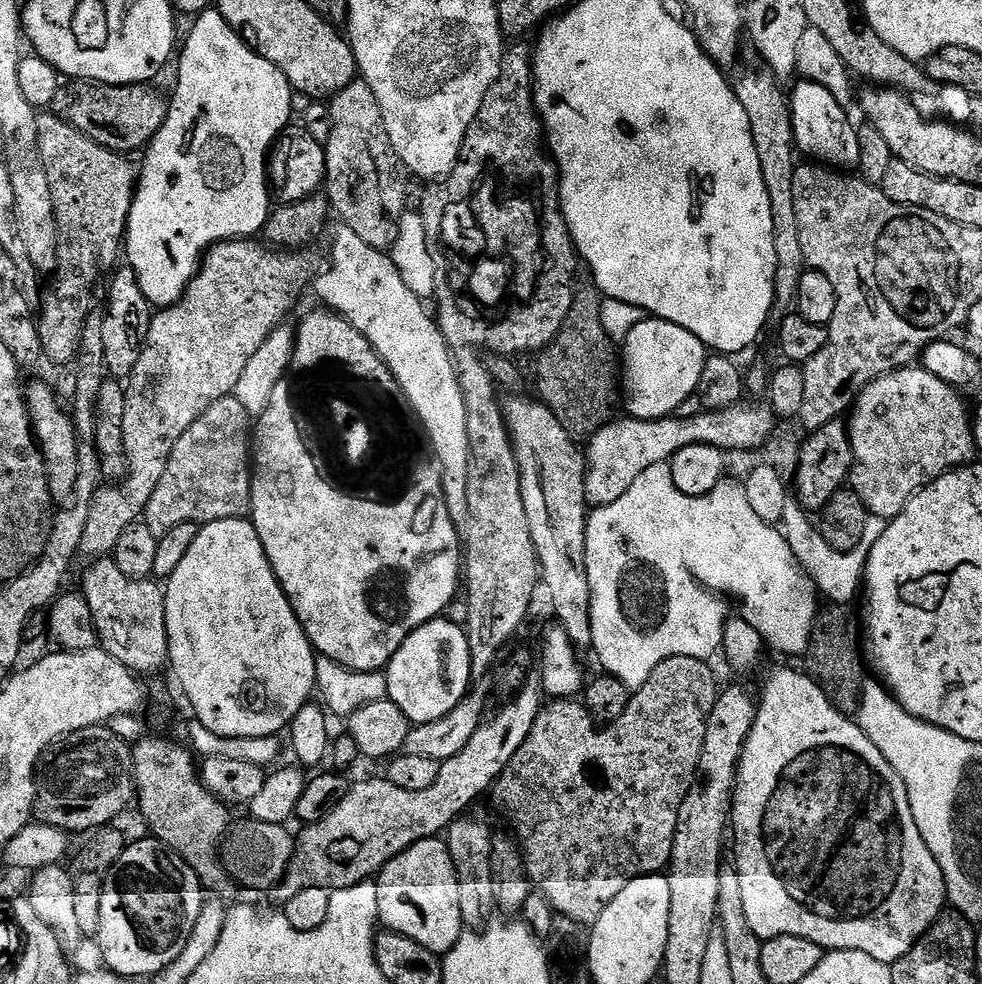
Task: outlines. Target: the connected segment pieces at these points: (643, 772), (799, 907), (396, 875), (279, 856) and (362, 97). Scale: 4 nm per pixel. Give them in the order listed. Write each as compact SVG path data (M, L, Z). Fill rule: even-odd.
M675 656L666 658L650 674L650 678L640 688L632 692L632 701L626 710L612 724L598 727L592 715L588 713L583 703L576 698L552 698L541 708L526 742L518 749L518 754L510 758L510 766L492 785L490 796L496 799L500 808L505 808L512 815L514 835L524 849L524 867L527 868L529 877L538 885L539 891L552 903L553 912L570 918L574 922L585 926L595 924L596 920L634 882L639 876L654 876L663 873L672 861L674 850L674 830L678 830L678 810L682 810L682 798L690 790L696 777L698 758L702 754L702 741L706 738L706 722L710 722L710 710L714 710L714 702L718 695L716 676L707 659L699 656Z
M776 668L769 674L768 681L764 684L764 689L758 692L756 721L746 738L740 765L736 771L736 791L732 793L730 828L733 833L736 831L736 857L734 857L734 863L738 874L738 882L742 882L742 906L746 906L746 922L750 922L750 930L754 930L754 934L759 936L761 941L769 940L775 936L801 936L802 938L810 938L810 942L820 945L825 950L870 954L870 958L891 966L898 958L902 958L902 954L906 954L916 945L918 938L922 938L922 934L926 934L926 930L930 930L930 926L940 917L941 912L945 911L948 891L942 874L942 866L938 866L934 854L930 854L930 846L926 846L926 842L922 839L922 834L918 834L918 822L914 822L914 814L910 810L908 791L904 785L904 780L898 778L894 766L890 766L890 762L886 762L886 758L882 758L882 750L878 750L878 746L874 746L874 742L870 742L870 738L866 738L866 734L860 729L859 723L851 715L839 712L828 701L823 690L816 685L816 681L803 671L800 672L795 672L792 668Z
M443 839L410 845L378 873L375 882L375 913L387 931L402 934L437 954L449 952L466 931L462 910L458 910L458 878Z
M253 818L246 819L245 824L240 824L229 831L222 844L222 863L224 869L231 874L241 889L253 888L256 892L267 893L280 883L280 879L286 874L286 870L292 861L292 850L294 847L293 833L288 833L288 828L283 824L274 822L262 822Z
M357 78L331 97L330 107L332 129L324 145L324 179L331 211L340 215L339 223L350 226L366 246L391 250L394 242L398 242L400 220L409 207L409 177L398 154L394 154L394 146L390 146L390 134L386 134L378 98L374 98L374 90L363 79Z

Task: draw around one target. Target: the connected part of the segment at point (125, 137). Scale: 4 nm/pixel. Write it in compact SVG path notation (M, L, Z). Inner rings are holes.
M72 82L61 86L54 98L51 111L74 130L86 134L94 142L106 146L111 152L128 154L147 149L152 139L162 130L168 113L169 97L163 96L151 83L97 84Z

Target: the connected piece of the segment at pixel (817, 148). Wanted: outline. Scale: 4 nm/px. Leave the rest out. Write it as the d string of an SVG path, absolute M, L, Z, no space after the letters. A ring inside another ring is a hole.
M805 80L798 82L789 99L797 149L827 167L842 170L857 167L860 158L857 127L848 118L847 109L835 101L834 96L821 84Z

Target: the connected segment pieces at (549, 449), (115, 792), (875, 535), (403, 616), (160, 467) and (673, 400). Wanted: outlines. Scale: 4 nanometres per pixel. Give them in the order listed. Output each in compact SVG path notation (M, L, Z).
M513 395L511 397L509 404L508 401L503 405L504 410L504 420L508 423L508 435L512 437L512 449L514 450L514 454L516 455L516 461L518 462L518 466L520 467L520 481L522 482L522 502L526 502L526 519L530 522L530 538L534 538L534 546L536 547L536 553L538 554L538 558L540 559L540 570L542 573L542 584L543 587L548 587L548 592L550 595L556 599L556 616L561 625L570 626L571 631L573 633L576 632L584 632L587 633L590 628L590 609L592 606L592 595L590 594L590 586L588 585L588 575L586 574L586 534L584 533L586 529L588 529L588 517L590 515L590 505L588 502L588 491L586 490L586 486L584 485L584 473L586 471L586 456L583 451L580 452L576 449L578 446L577 441L573 439L573 437L563 428L563 424L554 416L554 414L550 411L549 408L546 407L539 399L533 398L534 400L528 401L523 395Z
M106 726L83 728L56 741L40 755L36 765L35 819L41 824L60 828L67 834L88 834L116 822L136 795L136 780L132 777L132 750L131 743L112 734Z
M788 495L786 507L780 519L786 542L816 581L817 587L823 592L823 595L825 592L829 596L829 601L832 604L851 605L853 603L851 600L859 592L861 595L862 585L865 583L864 568L868 564L868 555L874 546L874 542L878 542L878 538L882 538L886 522L881 516L869 515L866 522L865 536L862 538L861 544L854 550L843 552L842 550L834 550L827 544L819 527L812 526L812 528L808 528L808 520L810 520L809 513L804 511L800 501L796 499L795 495Z
M319 311L310 313L301 322L300 328L295 329L292 365L280 379L280 384L274 386L274 394L270 394L270 414L263 412L254 424L254 443L250 448L250 460L254 465L250 519L258 530L266 558L317 653L349 668L351 672L378 672L387 669L398 646L406 642L412 631L437 619L443 613L440 611L455 598L456 587L462 584L462 536L456 533L458 524L446 506L444 480L436 480L436 460L432 460L432 452L428 452L424 436L400 432L400 420L396 420L396 416L404 412L404 404L392 404L392 400L388 400L388 396L372 384L372 380L380 380L380 384L388 388L388 384L395 380L392 372L370 346L368 339L354 330L352 323L337 312Z
M256 238L221 240L204 253L200 269L179 302L153 315L138 366L134 366L132 375L126 380L128 397L122 430L126 434L128 473L123 480L102 486L94 494L86 514L86 530L82 533L81 557L111 557L118 546L118 538L143 517L150 498L154 498L154 490L158 490L158 482L162 482L162 474L166 474L166 462L174 446L178 446L178 438L182 438L214 402L235 393L238 378L242 378L242 370L246 370L250 358L258 354L262 342L270 338L273 330L287 321L284 319L291 314L304 287L313 283L312 260L307 254L304 250L277 250Z
M646 318L642 322L638 322L638 326L634 326L634 330L630 330L630 334L622 342L622 404L626 409L628 407L627 415L633 420L663 420L671 417L684 403L689 399L690 401L695 397L696 387L702 378L702 366L706 359L706 349L702 341L694 334L690 334L690 330L682 330L682 326L678 326L674 322L666 322L665 320L658 320L655 318Z

